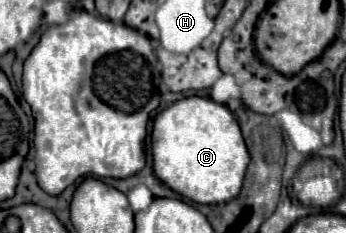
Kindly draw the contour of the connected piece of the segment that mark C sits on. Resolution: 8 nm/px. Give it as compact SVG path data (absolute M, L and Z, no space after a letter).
M190 96L166 108L152 126L154 174L176 194L198 204L230 202L240 194L250 162L240 126L232 112L210 98Z

